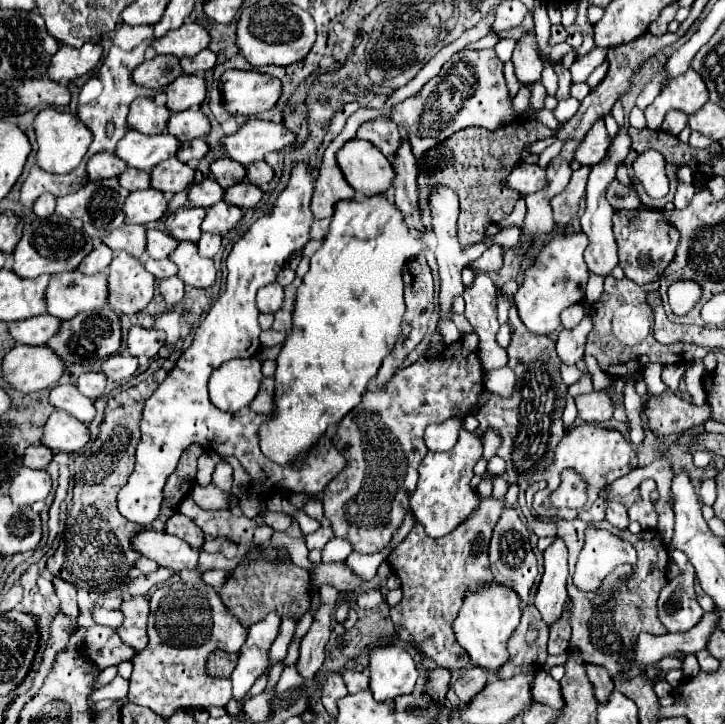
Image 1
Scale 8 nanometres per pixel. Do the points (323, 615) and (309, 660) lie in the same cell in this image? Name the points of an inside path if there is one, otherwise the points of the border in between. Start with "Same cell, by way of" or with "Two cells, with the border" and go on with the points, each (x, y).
Same cell, by way of (306, 654)

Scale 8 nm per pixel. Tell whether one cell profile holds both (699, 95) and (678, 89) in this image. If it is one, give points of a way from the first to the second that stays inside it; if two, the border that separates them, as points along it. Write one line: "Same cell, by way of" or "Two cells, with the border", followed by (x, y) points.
Same cell, by way of (688, 96)

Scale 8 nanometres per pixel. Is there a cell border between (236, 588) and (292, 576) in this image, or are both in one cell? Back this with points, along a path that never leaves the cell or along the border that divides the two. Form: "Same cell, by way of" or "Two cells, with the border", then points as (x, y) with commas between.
Same cell, by way of (265, 585)

